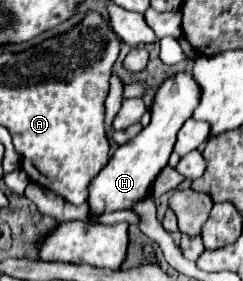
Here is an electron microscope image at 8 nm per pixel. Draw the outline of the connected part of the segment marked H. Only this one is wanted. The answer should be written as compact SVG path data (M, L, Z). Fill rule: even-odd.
M190 72L172 74L154 88L154 100L150 104L150 124L144 126L138 132L138 136L118 146L110 162L100 170L100 174L90 184L88 204L92 214L128 210L150 194L150 186L154 184L156 174L168 164L168 156L172 154L178 130L192 116L198 102L200 86L196 84Z

